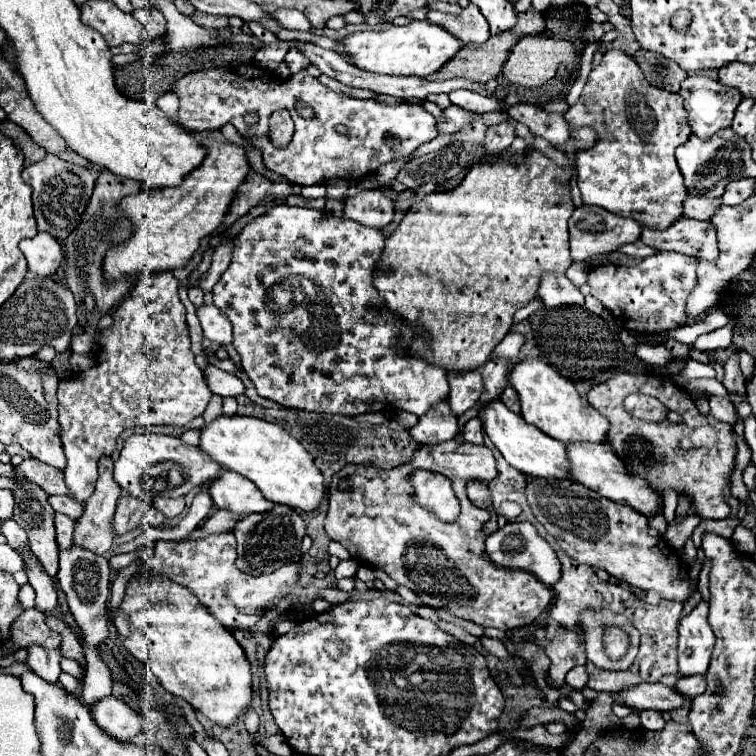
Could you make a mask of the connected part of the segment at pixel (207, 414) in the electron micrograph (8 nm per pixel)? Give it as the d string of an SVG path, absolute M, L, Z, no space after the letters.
M214 393L212 399L210 399L210 403L208 403L208 407L206 407L206 411L204 411L204 419L206 419L206 423L212 421L214 417L218 417L220 413L222 413L222 397Z

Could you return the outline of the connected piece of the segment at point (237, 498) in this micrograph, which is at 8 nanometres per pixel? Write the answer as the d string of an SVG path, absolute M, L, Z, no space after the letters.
M224 469L216 481L210 483L210 495L218 509L226 509L234 515L252 515L272 509L276 503L268 503L260 489L250 479Z

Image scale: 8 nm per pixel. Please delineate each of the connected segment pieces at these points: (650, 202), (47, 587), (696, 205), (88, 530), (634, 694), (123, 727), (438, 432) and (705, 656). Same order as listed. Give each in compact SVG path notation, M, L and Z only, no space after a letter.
M610 49L604 53L598 69L590 73L578 103L566 111L564 119L570 131L590 127L596 133L594 147L576 151L576 175L584 203L604 207L624 217L638 217L644 213L644 221L638 221L644 227L666 229L680 217L680 205L686 199L686 187L674 159L674 149L686 143L692 131L686 123L686 111L678 93L652 87L644 79L638 63L624 49Z
M26 563L26 565L28 565L28 583L36 589L36 609L44 611L46 615L56 613L58 599L50 577L38 563Z
M688 197L684 201L684 213L686 219L710 219L720 205L720 199L704 199L704 197Z
M104 457L98 463L100 477L96 481L94 495L84 505L84 515L76 521L74 543L96 553L112 549L112 517L116 511L118 497L122 495L120 485L114 481L114 459Z
M640 683L636 687L626 687L614 693L614 701L620 701L638 711L640 709L672 711L684 705L684 697L662 683Z
M112 695L100 699L100 703L94 703L90 713L94 723L116 741L134 739L146 727L146 721L138 713Z
M448 401L434 405L428 413L424 413L416 427L410 429L410 435L420 445L444 443L446 439L454 439L458 433L458 419L450 411Z
M702 601L678 623L678 673L704 675L714 649L714 631L708 623L708 603Z

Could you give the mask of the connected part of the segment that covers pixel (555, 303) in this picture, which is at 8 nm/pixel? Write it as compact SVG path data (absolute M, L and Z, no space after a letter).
M542 275L538 297L546 307L562 307L562 305L584 305L584 295L566 275Z

